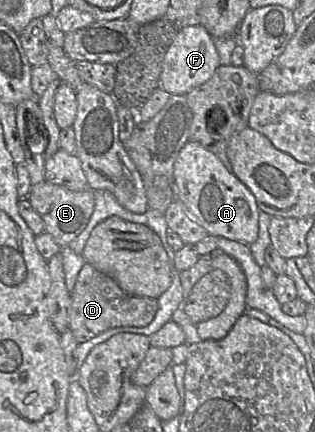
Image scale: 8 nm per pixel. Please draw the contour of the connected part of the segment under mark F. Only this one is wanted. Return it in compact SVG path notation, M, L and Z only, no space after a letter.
M202 26L179 29L163 60L160 87L171 95L186 95L206 83L221 65L214 38Z

